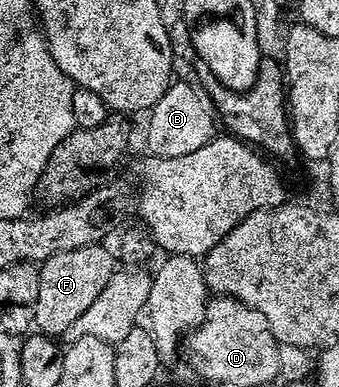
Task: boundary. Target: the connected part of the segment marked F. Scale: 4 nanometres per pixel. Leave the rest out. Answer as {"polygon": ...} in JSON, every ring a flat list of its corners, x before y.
{"polygon":[[94,243,88,247,78,247,57,253,49,257,39,267,39,284,37,285,37,305,35,306,34,326,44,335,62,336,93,305,97,293,105,289,111,272,117,263,106,251,106,246]]}

